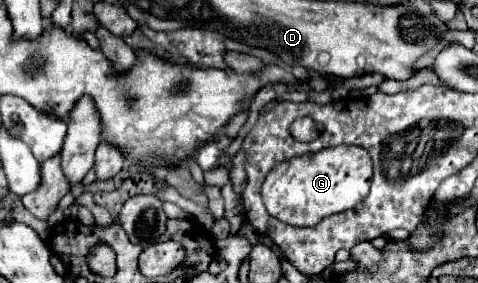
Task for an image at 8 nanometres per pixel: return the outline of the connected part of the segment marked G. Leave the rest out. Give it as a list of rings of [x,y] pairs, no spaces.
[[[327,147],[319,153],[307,153],[283,163],[277,163],[263,183],[263,203],[267,211],[289,225],[309,227],[317,225],[323,217],[343,213],[355,207],[371,185],[371,157],[359,147]]]

